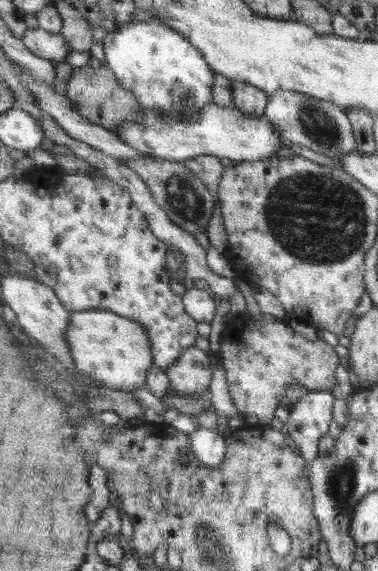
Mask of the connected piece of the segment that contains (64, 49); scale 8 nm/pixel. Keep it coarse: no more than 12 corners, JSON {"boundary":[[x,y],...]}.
{"boundary":[[28,28],[22,40],[38,56],[67,63],[75,51],[62,33]]}

